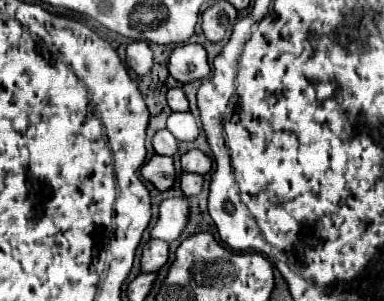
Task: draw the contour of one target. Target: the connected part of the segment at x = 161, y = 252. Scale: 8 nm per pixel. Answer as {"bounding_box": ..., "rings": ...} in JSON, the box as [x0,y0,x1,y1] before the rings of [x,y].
{"bounding_box":[141,239,169,273],"rings":[[[151,239],[143,247],[141,271],[143,273],[157,273],[167,261],[169,261],[169,243],[159,241],[159,239]]]}

